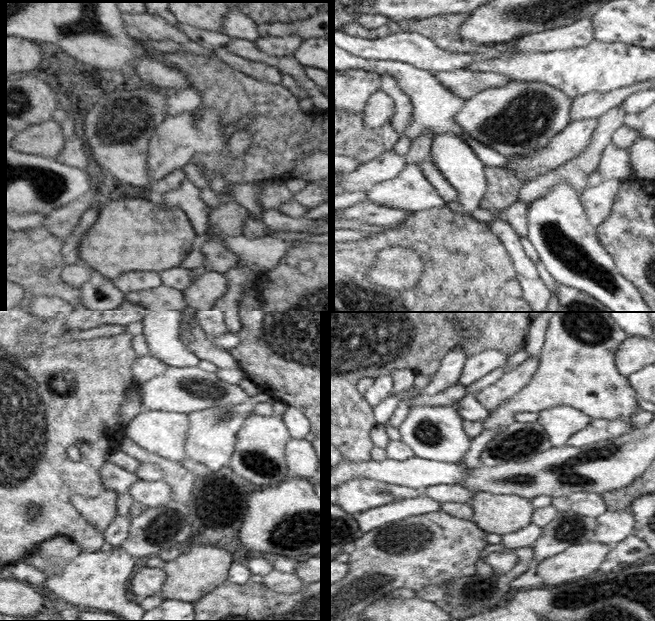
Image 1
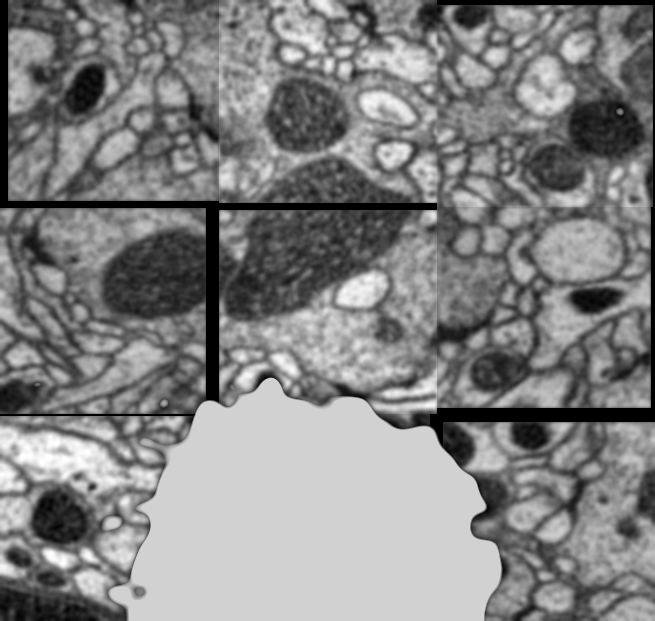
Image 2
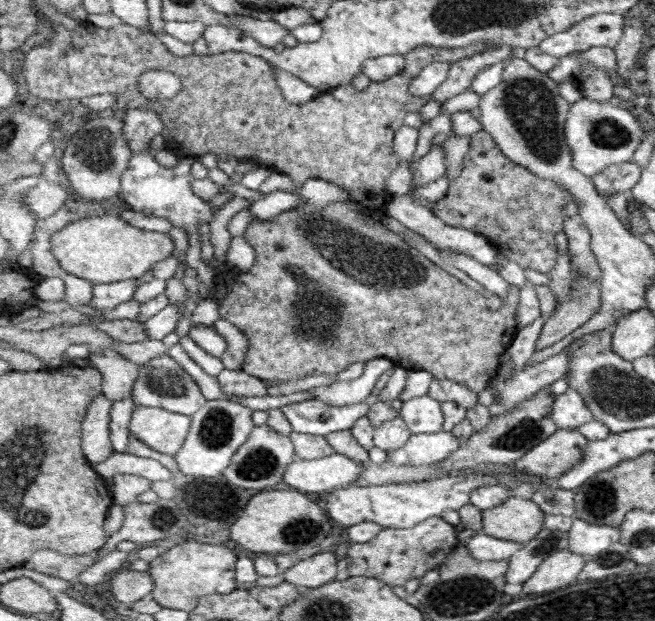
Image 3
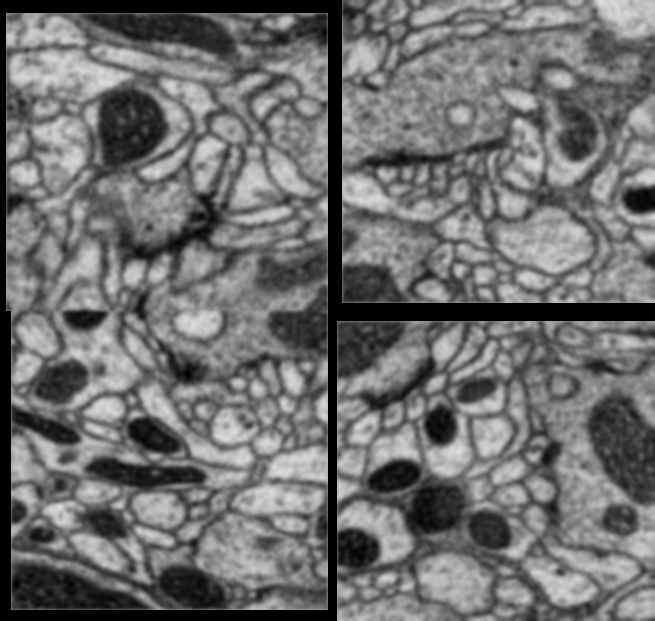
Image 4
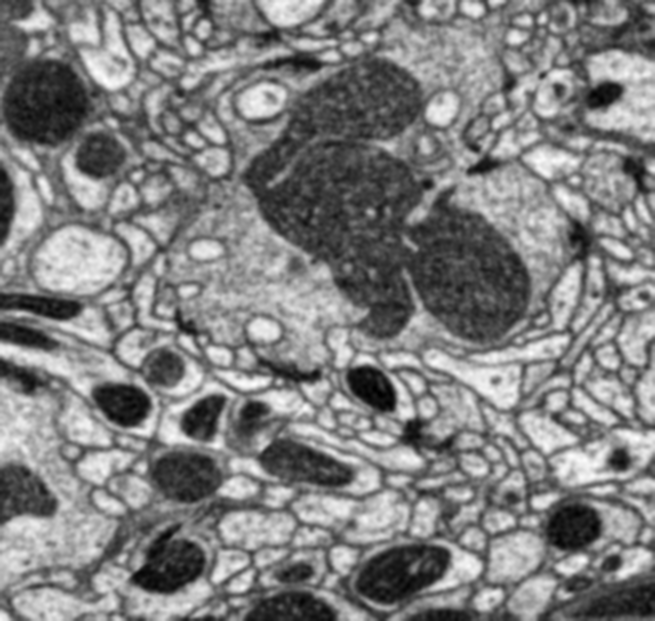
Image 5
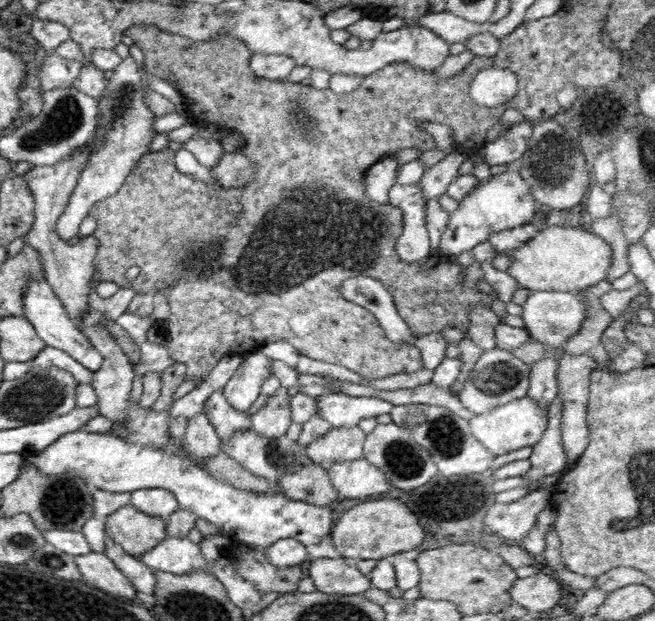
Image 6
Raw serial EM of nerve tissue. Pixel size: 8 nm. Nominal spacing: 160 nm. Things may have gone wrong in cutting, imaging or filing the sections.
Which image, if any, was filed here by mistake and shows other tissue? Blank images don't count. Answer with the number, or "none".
none

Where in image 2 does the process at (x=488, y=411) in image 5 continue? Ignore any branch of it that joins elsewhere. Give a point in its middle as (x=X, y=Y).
(x=121, y=403)

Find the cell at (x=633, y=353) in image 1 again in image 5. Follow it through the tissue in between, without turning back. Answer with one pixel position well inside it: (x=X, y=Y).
(x=639, y=329)

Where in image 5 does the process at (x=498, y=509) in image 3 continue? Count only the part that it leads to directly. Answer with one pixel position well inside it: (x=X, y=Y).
(x=512, y=557)

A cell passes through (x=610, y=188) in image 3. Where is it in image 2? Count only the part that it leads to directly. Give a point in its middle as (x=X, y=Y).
(x=75, y=146)

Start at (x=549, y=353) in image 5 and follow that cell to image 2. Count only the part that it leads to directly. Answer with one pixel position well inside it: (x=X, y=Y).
(x=89, y=342)

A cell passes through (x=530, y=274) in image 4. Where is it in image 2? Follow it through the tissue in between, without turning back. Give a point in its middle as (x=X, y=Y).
(x=568, y=311)

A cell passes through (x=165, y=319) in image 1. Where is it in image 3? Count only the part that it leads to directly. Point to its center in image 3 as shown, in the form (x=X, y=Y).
(x=208, y=386)

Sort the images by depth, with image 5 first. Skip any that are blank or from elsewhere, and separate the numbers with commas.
5, 2, 6, 3, 4, 1

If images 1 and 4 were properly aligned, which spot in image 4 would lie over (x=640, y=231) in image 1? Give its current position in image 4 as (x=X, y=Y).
(x=16, y=239)

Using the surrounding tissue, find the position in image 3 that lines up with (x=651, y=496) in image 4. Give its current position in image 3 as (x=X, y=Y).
(x=8, y=488)

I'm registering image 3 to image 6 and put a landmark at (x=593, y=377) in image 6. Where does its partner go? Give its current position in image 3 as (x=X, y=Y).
(x=64, y=381)

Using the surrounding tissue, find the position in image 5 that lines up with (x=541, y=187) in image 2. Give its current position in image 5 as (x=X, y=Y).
(x=118, y=176)

